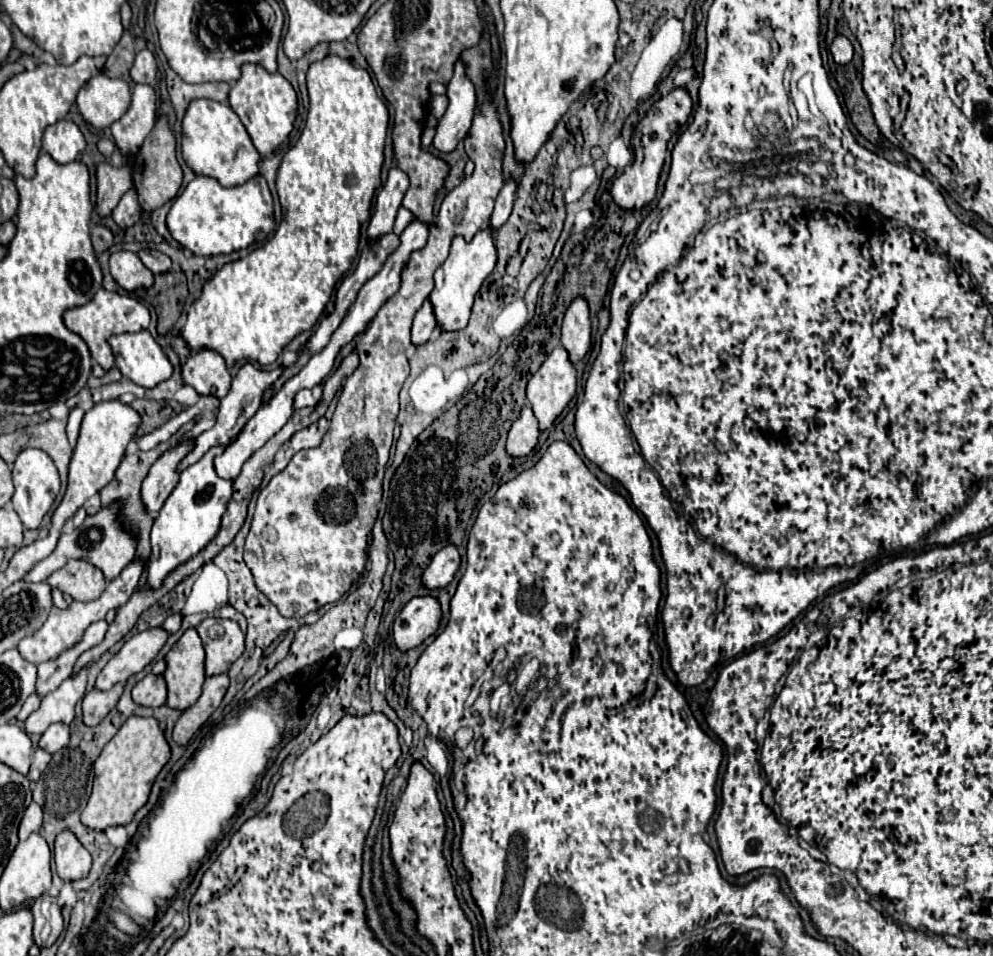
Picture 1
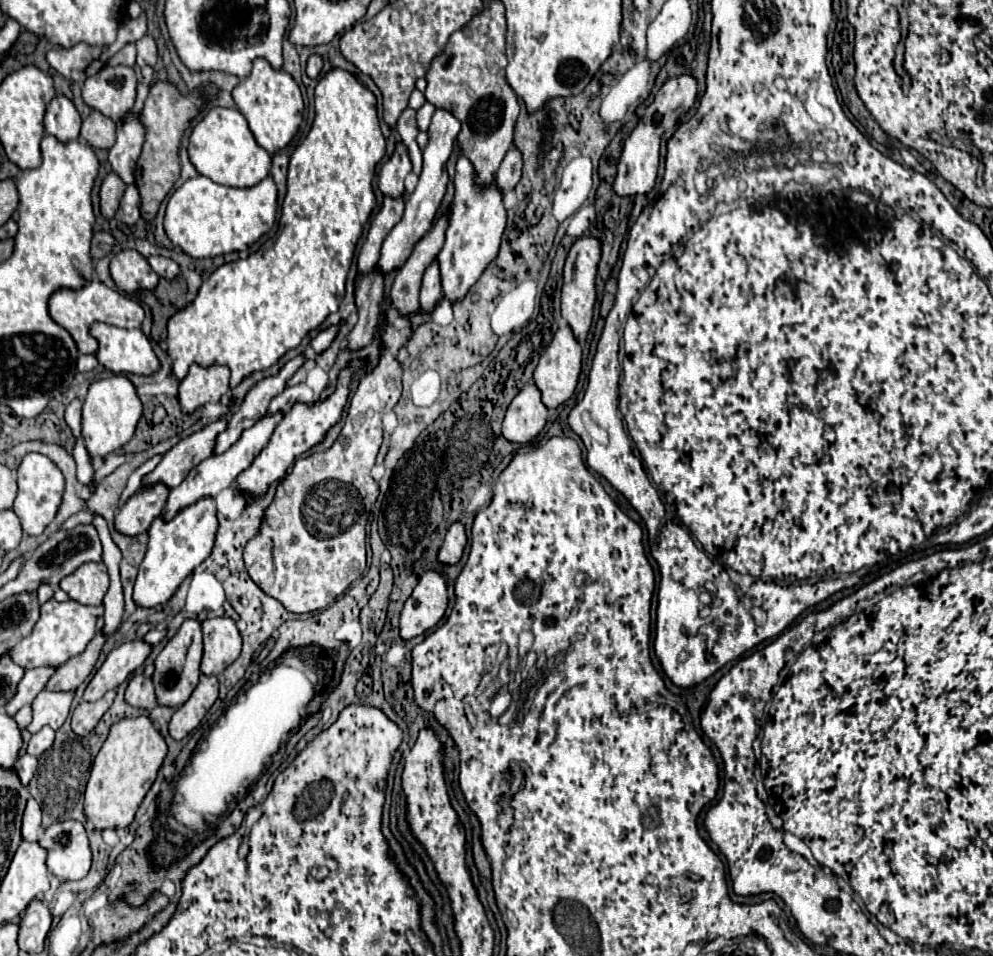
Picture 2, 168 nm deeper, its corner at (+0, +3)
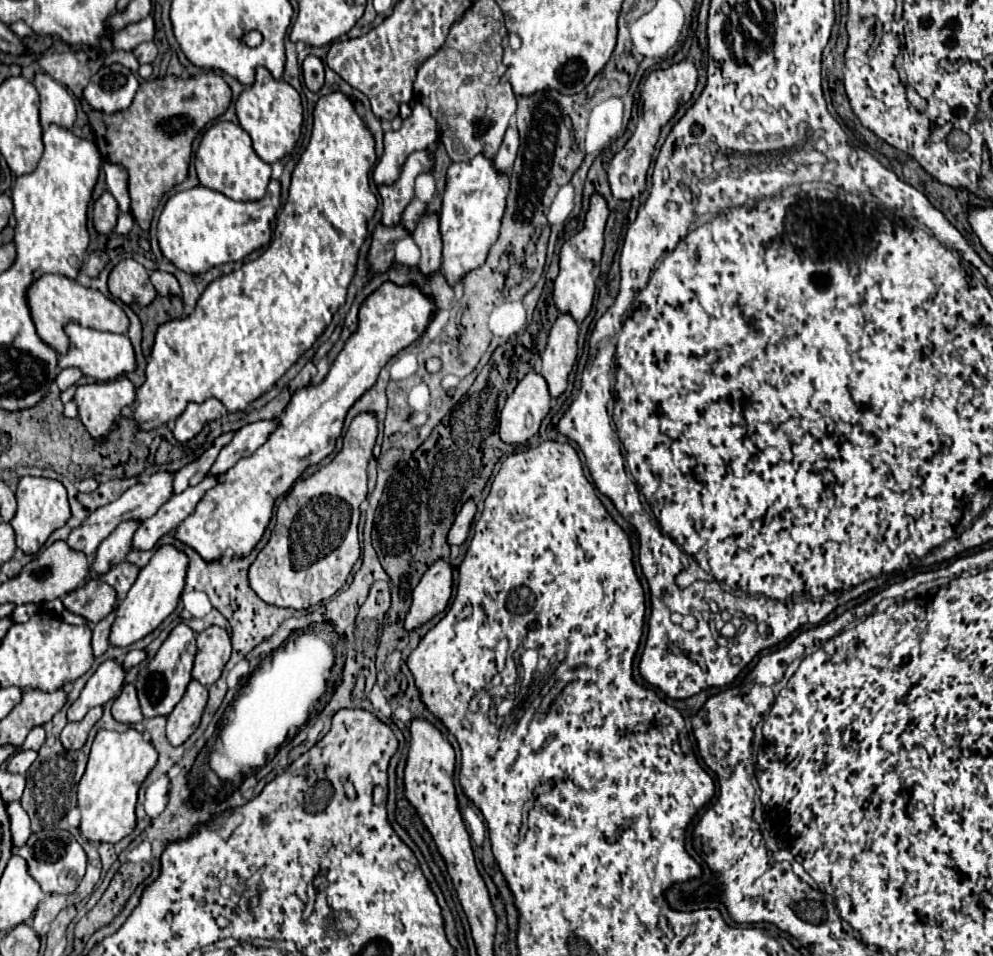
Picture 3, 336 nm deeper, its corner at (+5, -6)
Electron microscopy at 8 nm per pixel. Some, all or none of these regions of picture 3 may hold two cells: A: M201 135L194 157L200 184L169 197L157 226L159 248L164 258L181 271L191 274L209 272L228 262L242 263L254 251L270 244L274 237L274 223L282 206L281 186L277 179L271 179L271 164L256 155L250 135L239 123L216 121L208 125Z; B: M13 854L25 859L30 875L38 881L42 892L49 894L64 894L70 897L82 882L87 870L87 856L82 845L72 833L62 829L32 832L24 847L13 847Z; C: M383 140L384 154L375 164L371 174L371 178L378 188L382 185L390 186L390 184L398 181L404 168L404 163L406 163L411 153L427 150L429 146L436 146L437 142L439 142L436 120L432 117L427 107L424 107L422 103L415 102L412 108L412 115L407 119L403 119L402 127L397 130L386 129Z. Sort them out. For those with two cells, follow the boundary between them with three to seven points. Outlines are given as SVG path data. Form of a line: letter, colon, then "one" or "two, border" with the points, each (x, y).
A: two, border (271, 179), (263, 196), (256, 200), (235, 200), (218, 190), (199, 185)
B: one
C: one

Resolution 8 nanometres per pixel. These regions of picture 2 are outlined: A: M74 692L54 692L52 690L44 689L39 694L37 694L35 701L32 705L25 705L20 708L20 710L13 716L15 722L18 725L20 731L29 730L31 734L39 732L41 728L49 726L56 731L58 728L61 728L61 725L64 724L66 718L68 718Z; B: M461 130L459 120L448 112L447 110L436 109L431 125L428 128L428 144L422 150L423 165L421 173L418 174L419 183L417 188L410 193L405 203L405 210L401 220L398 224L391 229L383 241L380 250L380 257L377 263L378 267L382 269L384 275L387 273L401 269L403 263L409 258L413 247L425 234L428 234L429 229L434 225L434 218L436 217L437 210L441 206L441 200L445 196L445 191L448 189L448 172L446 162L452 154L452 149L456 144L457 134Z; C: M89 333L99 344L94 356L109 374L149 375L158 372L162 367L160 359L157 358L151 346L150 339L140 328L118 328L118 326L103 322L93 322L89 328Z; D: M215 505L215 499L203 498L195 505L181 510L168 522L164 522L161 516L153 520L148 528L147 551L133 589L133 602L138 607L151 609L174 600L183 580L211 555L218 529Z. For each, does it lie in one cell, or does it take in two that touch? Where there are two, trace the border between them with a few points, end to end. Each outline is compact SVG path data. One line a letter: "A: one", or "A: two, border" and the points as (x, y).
A: two, border (32, 705), (31, 721), (25, 728)
B: one
C: one
D: one

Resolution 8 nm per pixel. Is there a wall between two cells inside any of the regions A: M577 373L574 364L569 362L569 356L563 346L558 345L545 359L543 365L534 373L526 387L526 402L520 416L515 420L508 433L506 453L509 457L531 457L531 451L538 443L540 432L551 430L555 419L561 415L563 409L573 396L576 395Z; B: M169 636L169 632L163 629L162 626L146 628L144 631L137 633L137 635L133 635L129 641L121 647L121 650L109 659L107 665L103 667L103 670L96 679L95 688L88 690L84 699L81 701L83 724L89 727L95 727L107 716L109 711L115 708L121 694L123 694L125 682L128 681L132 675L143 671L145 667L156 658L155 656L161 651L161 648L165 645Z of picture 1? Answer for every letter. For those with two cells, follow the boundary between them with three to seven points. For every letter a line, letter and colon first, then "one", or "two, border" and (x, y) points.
A: two, border (528, 403), (534, 417), (540, 431)
B: two, border (123, 684), (117, 682), (107, 690), (95, 688)

